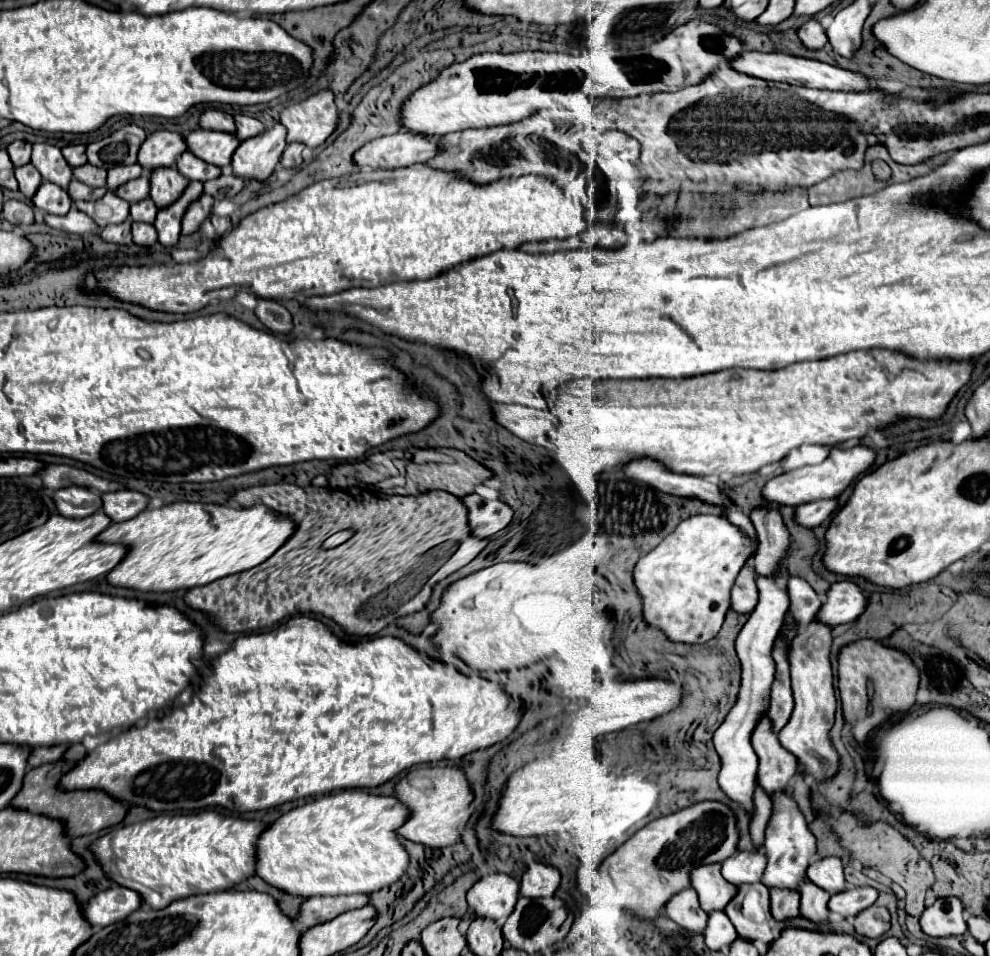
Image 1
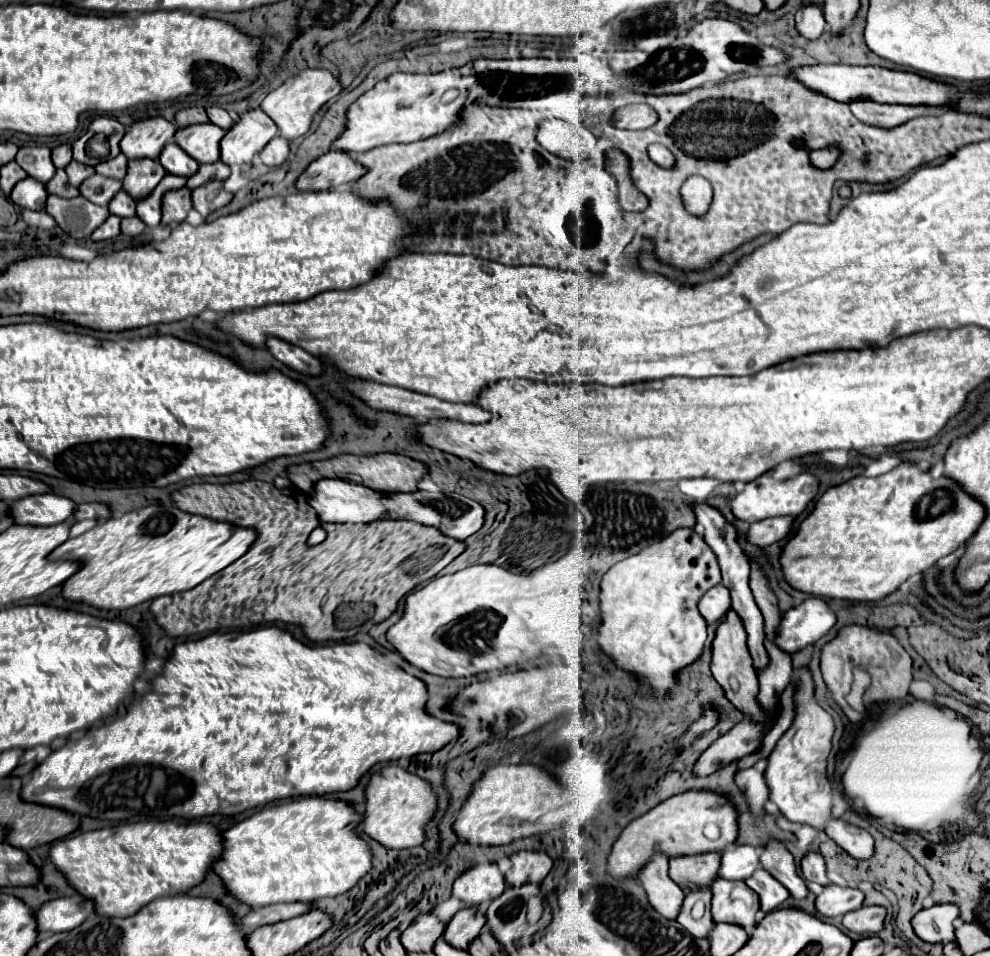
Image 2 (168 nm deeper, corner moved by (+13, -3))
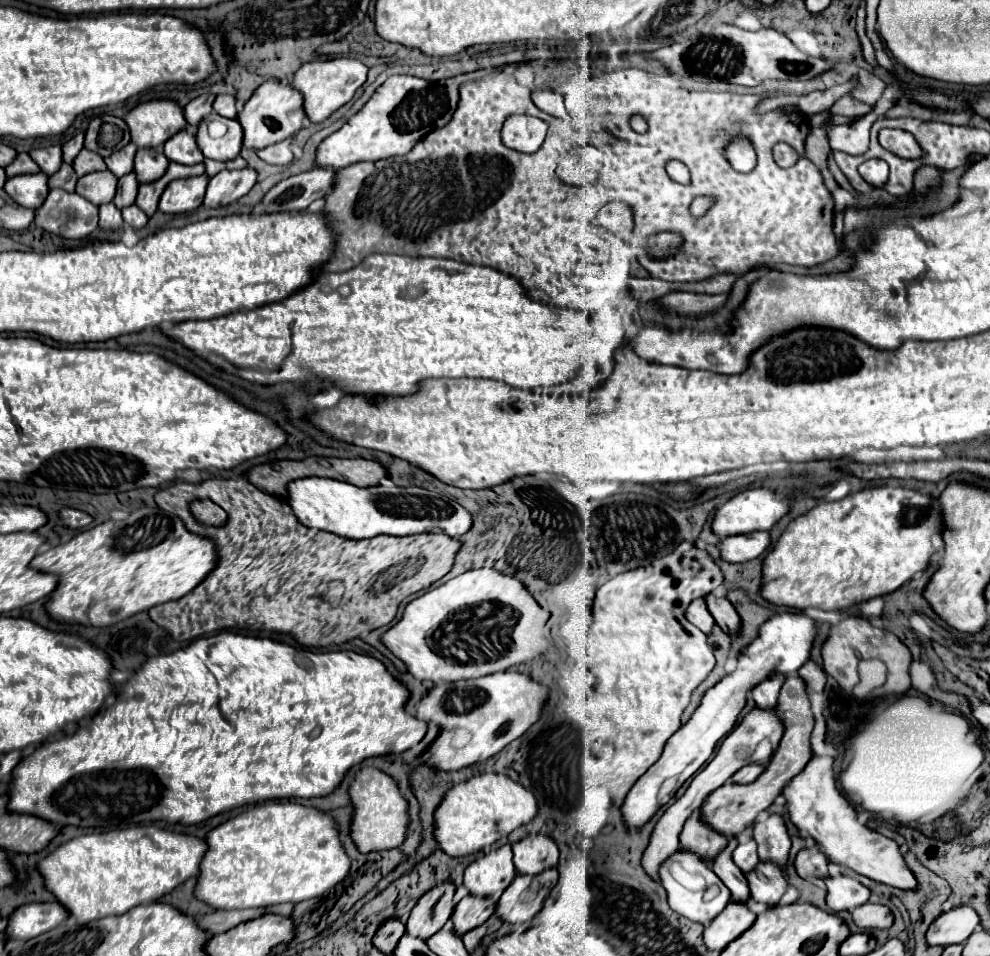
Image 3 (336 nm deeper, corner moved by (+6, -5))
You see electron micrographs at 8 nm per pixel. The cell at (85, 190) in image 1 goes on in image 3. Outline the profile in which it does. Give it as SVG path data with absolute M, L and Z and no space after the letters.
M64 163L64 165L62 165L62 167L48 179L48 187L50 187L50 189L60 187L60 189L66 189L66 191L74 191L76 181L78 181L76 171L72 169L72 165Z

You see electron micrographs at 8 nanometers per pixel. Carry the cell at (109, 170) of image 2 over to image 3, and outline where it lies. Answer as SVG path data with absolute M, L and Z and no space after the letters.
M128 143L126 147L122 147L120 151L112 153L110 157L106 157L106 165L108 169L116 175L116 177L122 177L126 173L130 173L134 169L134 153L136 153L136 145L134 143Z

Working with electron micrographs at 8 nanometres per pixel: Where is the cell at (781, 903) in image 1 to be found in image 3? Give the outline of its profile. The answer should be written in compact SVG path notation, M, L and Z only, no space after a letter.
M760 861L752 871L744 873L750 885L750 897L764 905L778 905L780 897L786 893L786 877L778 865L772 861Z

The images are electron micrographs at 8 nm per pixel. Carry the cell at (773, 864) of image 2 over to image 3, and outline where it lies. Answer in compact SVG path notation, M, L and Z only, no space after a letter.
M768 815L754 821L754 841L758 843L760 859L772 859L776 865L784 865L790 851L790 835L782 815Z

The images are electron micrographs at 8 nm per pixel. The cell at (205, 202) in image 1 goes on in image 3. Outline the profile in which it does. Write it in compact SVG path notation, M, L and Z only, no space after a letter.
M206 173L188 179L174 179L164 189L158 209L164 213L186 213L198 209L204 201L208 181L210 177Z

